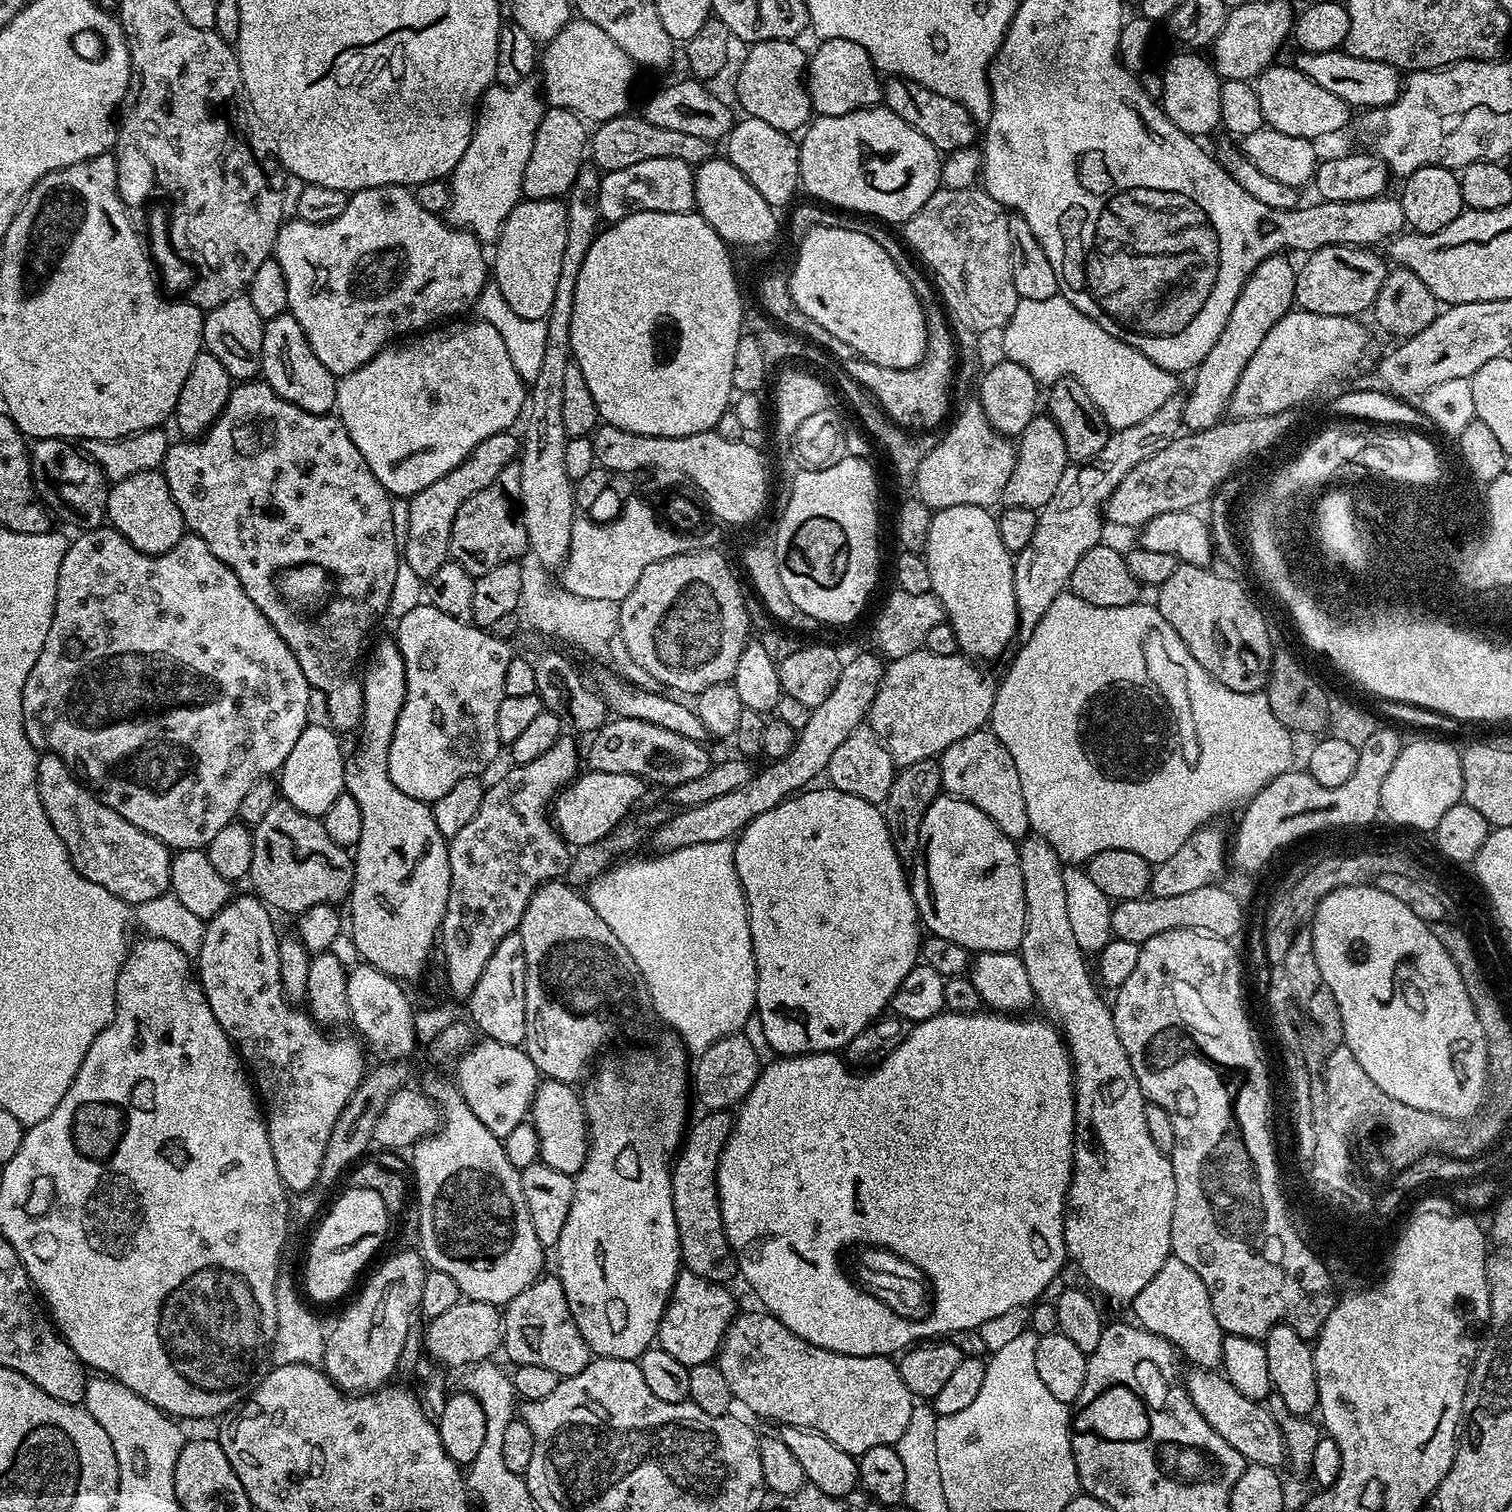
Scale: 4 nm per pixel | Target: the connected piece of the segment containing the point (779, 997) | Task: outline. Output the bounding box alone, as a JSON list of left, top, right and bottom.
[735,786,922,1056]

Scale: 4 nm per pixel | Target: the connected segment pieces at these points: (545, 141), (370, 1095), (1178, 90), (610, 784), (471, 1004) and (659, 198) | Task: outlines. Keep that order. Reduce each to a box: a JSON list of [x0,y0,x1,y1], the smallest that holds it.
[[522,107,590,200],[320,1062,408,1185],[1162,50,1222,138],[550,771,646,845],[466,931,526,1045],[598,158,696,222]]

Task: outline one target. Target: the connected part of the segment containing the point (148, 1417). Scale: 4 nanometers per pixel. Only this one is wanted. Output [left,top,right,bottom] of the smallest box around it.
[82,1375,186,1484]

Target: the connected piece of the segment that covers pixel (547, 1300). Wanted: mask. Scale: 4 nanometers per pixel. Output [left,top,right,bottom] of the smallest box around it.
[502,1275,594,1378]

